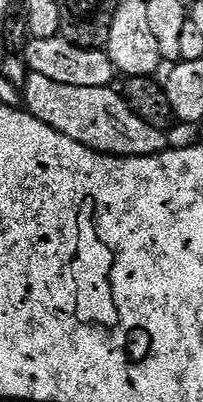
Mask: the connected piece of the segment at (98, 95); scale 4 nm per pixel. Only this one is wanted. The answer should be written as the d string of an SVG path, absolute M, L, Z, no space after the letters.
M33 73L27 77L22 82L23 105L28 113L62 132L62 136L70 136L70 140L78 140L78 144L97 150L100 154L146 156L169 149L169 135L158 128L150 128L146 120L134 116L123 93L116 91L115 94L112 86L78 88L74 84L58 84L58 80L46 80L46 76Z

